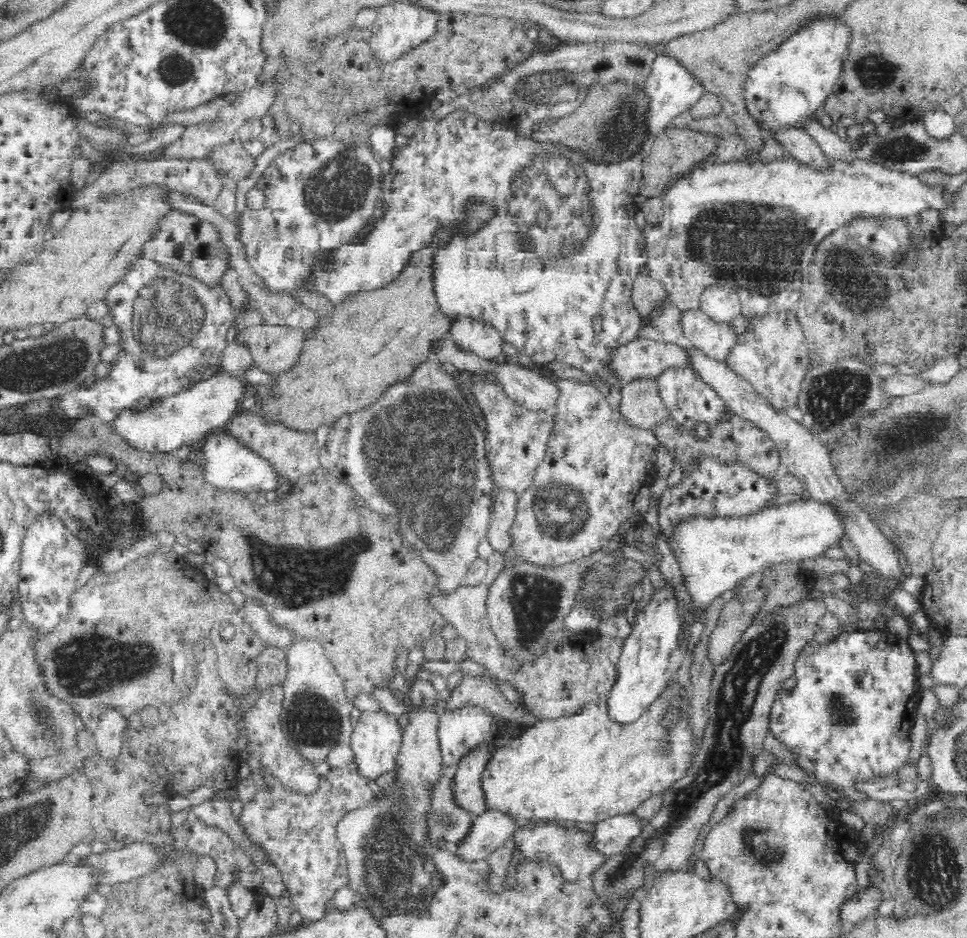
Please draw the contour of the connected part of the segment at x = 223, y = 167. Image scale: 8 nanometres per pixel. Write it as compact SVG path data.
M242 143L238 145L232 144L226 148L220 148L218 152L212 152L210 156L206 156L206 160L210 162L217 171L222 175L232 178L235 182L246 180L252 170L256 168L256 160L250 152L240 148Z

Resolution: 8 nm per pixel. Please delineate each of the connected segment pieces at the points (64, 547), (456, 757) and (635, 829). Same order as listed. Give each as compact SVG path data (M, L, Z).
M44 511L32 523L25 534L21 548L21 561L19 565L19 605L22 618L32 631L37 634L52 630L68 614L71 595L76 591L76 579L80 570L86 565L86 554L80 541L76 540L70 530L64 529L64 520L58 518L53 512Z
M464 704L439 716L439 744L446 768L458 768L470 750L491 741L494 714L480 705Z
M634 813L601 820L594 828L596 847L607 855L618 856L628 851L630 842L642 834L642 826L641 820Z

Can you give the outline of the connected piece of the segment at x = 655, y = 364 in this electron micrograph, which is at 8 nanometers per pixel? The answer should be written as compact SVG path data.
M637 338L623 344L613 352L610 362L622 382L638 377L658 377L665 370L689 364L686 342L666 343L648 338Z

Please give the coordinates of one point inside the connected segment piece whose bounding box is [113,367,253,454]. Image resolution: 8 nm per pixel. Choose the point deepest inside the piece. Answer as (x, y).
(184, 419)

